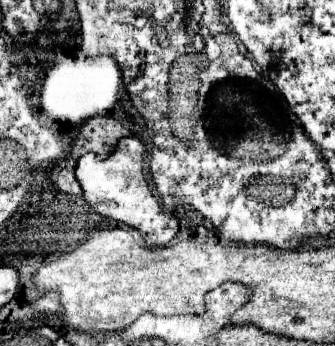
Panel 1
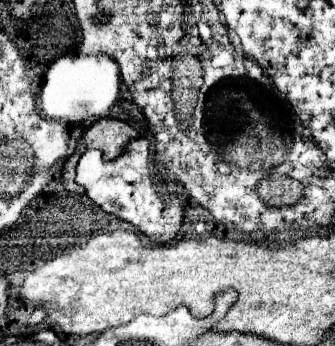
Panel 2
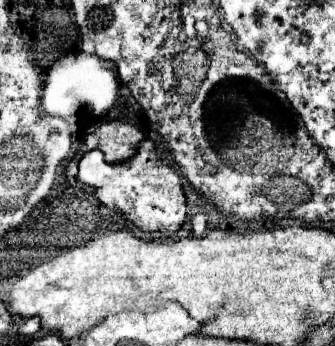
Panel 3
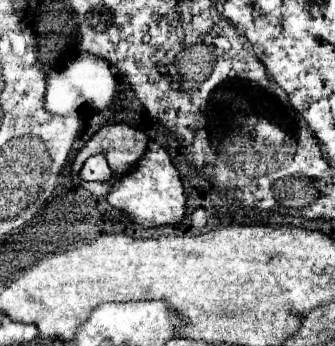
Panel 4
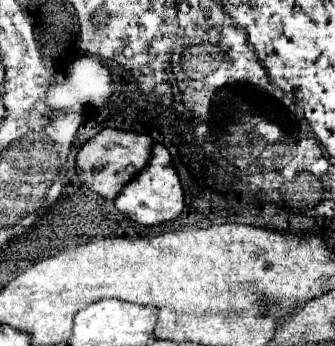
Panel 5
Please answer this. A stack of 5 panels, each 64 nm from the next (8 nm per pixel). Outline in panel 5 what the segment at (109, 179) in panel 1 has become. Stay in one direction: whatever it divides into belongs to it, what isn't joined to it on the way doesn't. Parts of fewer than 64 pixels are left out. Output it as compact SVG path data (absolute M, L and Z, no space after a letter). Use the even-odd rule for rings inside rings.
M162 144L152 146L152 154L148 158L148 164L128 182L122 192L114 198L114 206L126 214L130 220L142 224L142 226L154 226L168 220L174 220L184 210L184 192L180 186L180 178L170 162L170 152Z

